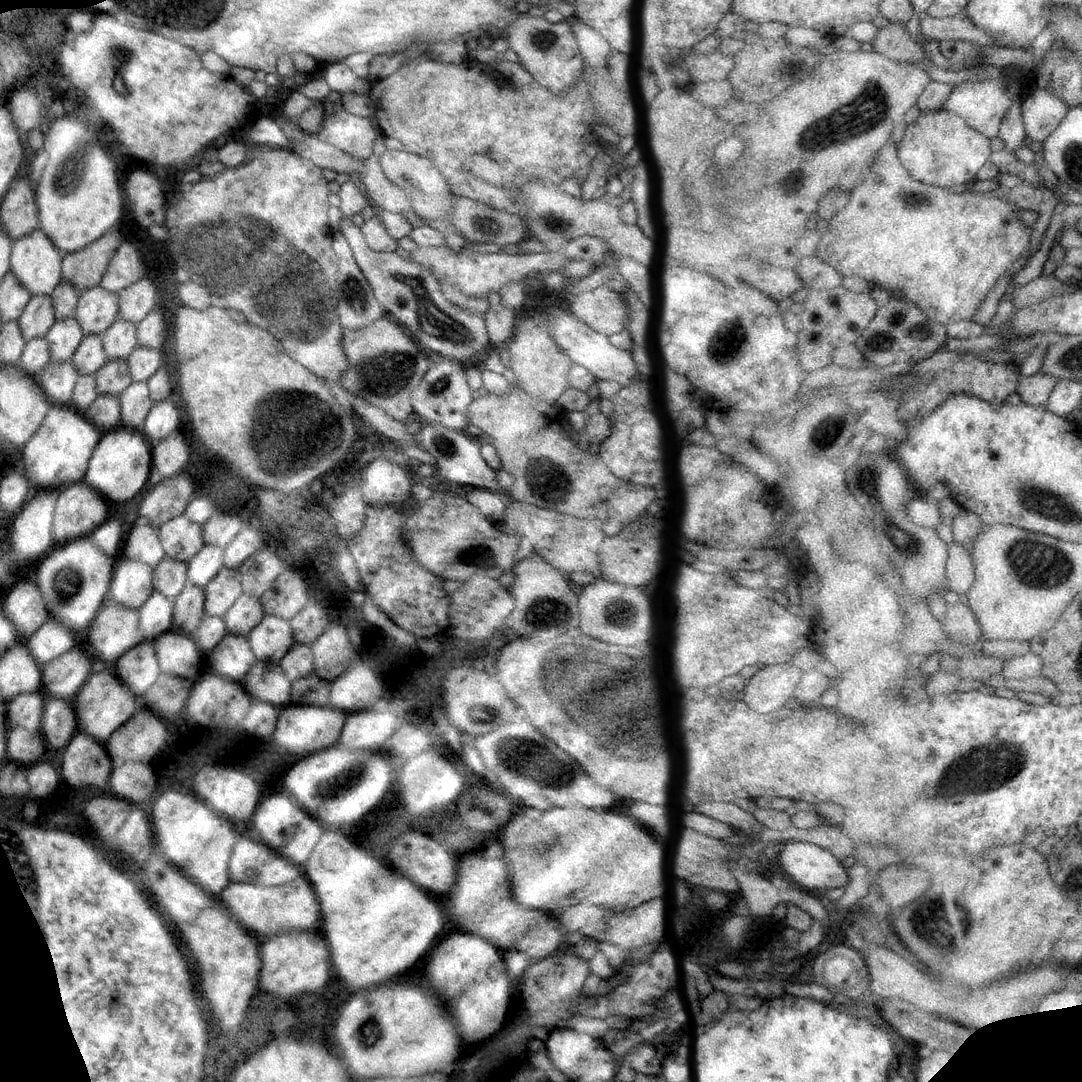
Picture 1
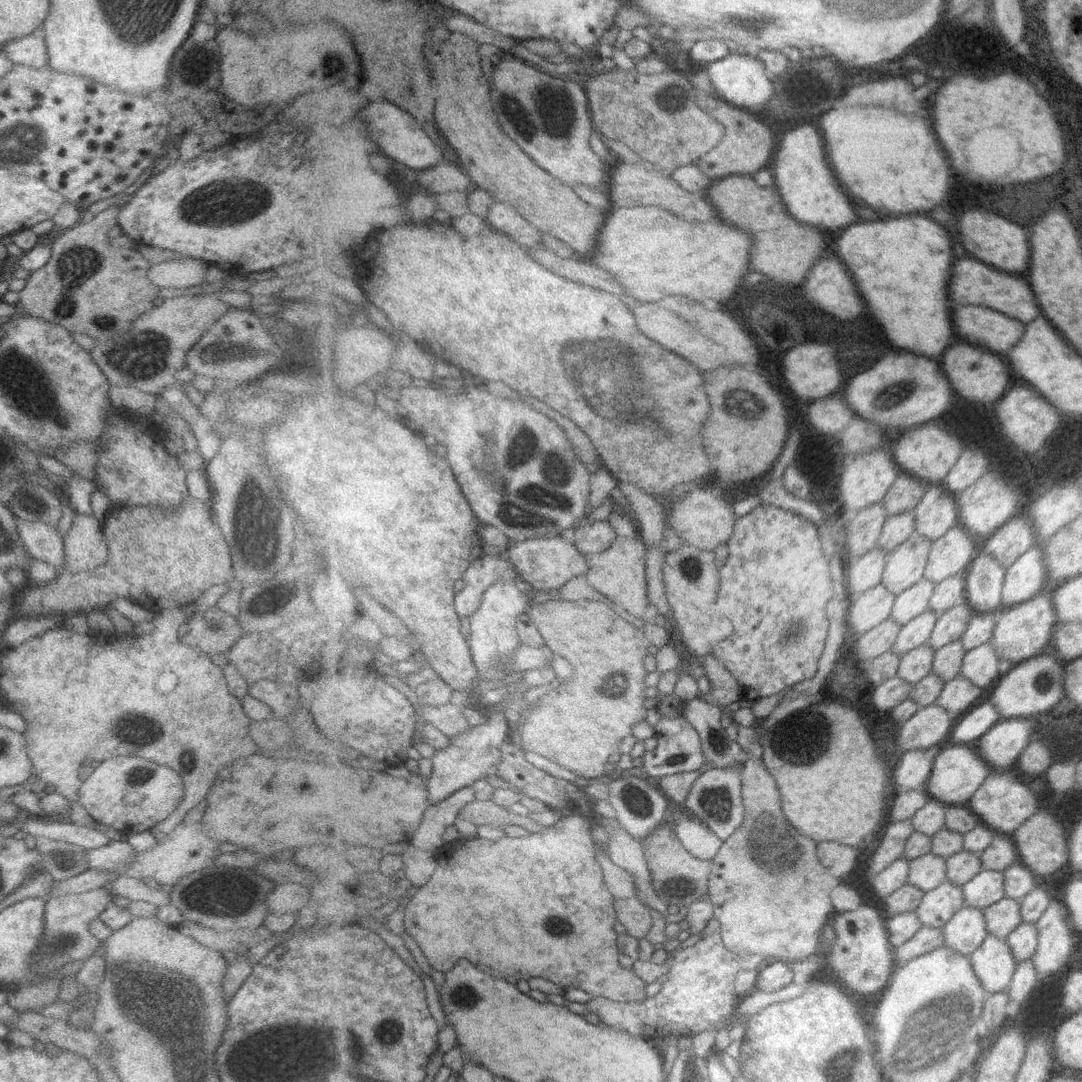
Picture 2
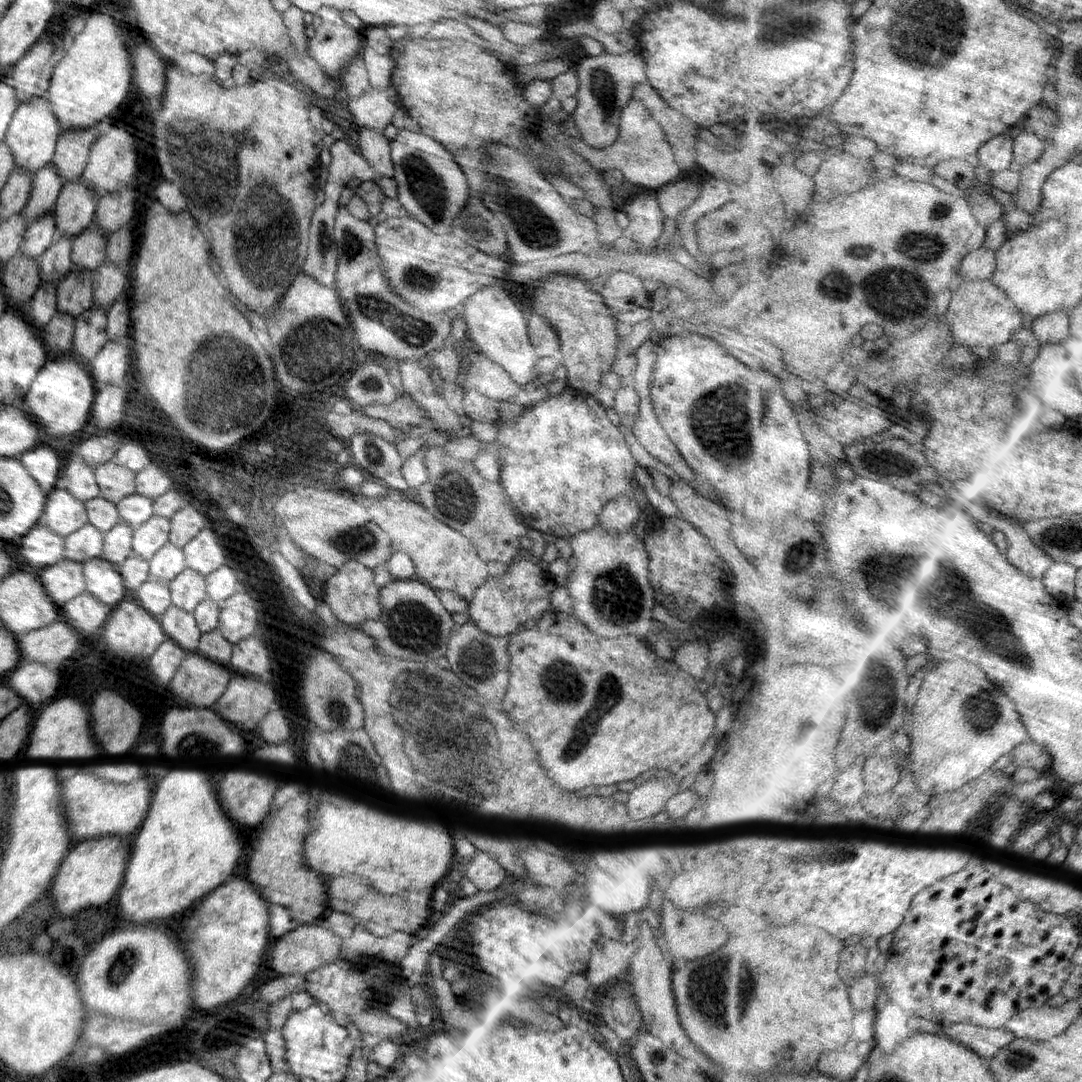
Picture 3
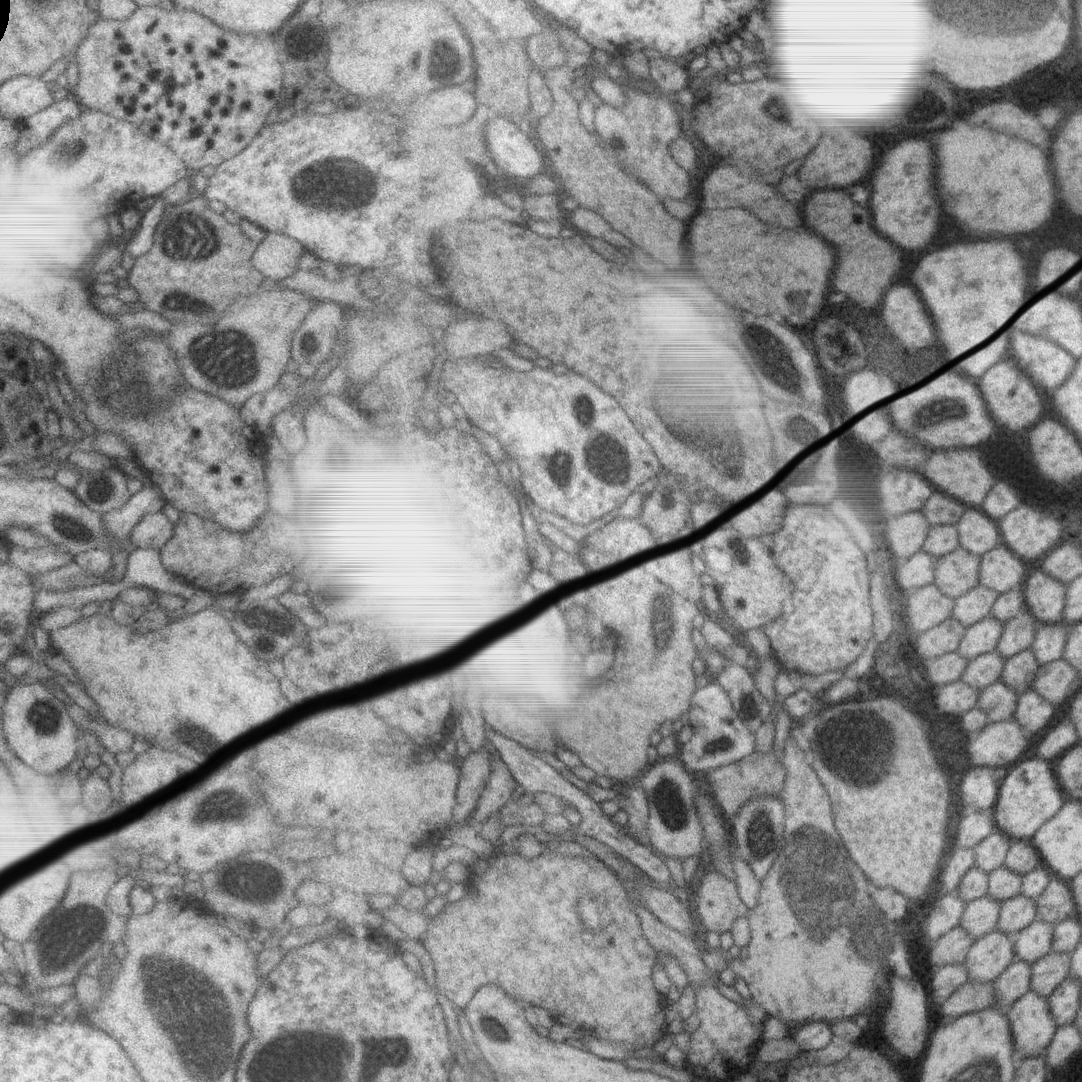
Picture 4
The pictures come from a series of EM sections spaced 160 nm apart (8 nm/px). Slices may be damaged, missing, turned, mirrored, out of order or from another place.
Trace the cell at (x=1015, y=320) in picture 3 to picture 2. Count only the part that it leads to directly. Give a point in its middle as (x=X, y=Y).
(x=128, y=794)

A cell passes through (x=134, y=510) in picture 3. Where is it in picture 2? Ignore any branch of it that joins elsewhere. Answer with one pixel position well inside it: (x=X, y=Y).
(x=918, y=664)

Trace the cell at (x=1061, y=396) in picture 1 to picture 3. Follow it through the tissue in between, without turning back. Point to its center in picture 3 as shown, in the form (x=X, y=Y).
(x=1059, y=583)

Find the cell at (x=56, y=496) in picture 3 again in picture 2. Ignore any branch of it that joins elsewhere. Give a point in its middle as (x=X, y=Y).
(x=981, y=664)

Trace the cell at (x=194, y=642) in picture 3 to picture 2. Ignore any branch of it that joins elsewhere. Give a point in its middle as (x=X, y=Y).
(x=936, y=515)

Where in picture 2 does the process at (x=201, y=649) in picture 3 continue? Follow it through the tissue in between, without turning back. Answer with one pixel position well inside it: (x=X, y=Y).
(x=905, y=496)

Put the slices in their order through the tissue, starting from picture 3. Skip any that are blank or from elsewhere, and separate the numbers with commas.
3, 1, 4, 2

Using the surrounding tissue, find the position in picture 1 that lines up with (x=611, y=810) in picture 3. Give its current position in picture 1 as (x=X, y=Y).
(x=728, y=721)

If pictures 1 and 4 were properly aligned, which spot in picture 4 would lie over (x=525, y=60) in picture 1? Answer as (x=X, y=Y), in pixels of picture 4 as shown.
(x=519, y=1007)

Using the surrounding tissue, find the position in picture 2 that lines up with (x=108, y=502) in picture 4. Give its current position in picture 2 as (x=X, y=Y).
(x=30, y=507)

